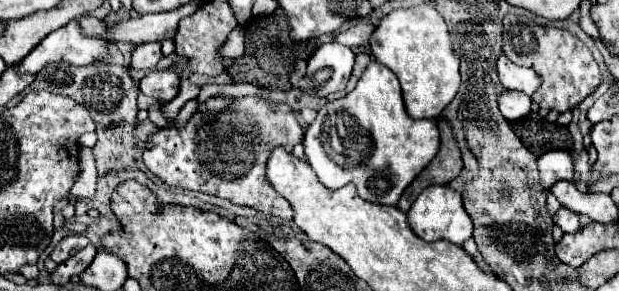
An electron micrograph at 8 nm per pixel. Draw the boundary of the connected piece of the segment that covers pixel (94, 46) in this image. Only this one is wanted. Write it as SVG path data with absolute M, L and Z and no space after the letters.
M71 20L63 28L45 36L25 60L21 60L21 72L37 74L47 64L67 62L73 66L91 66L97 60L105 60L109 56L109 42L89 38L81 32L79 20Z

